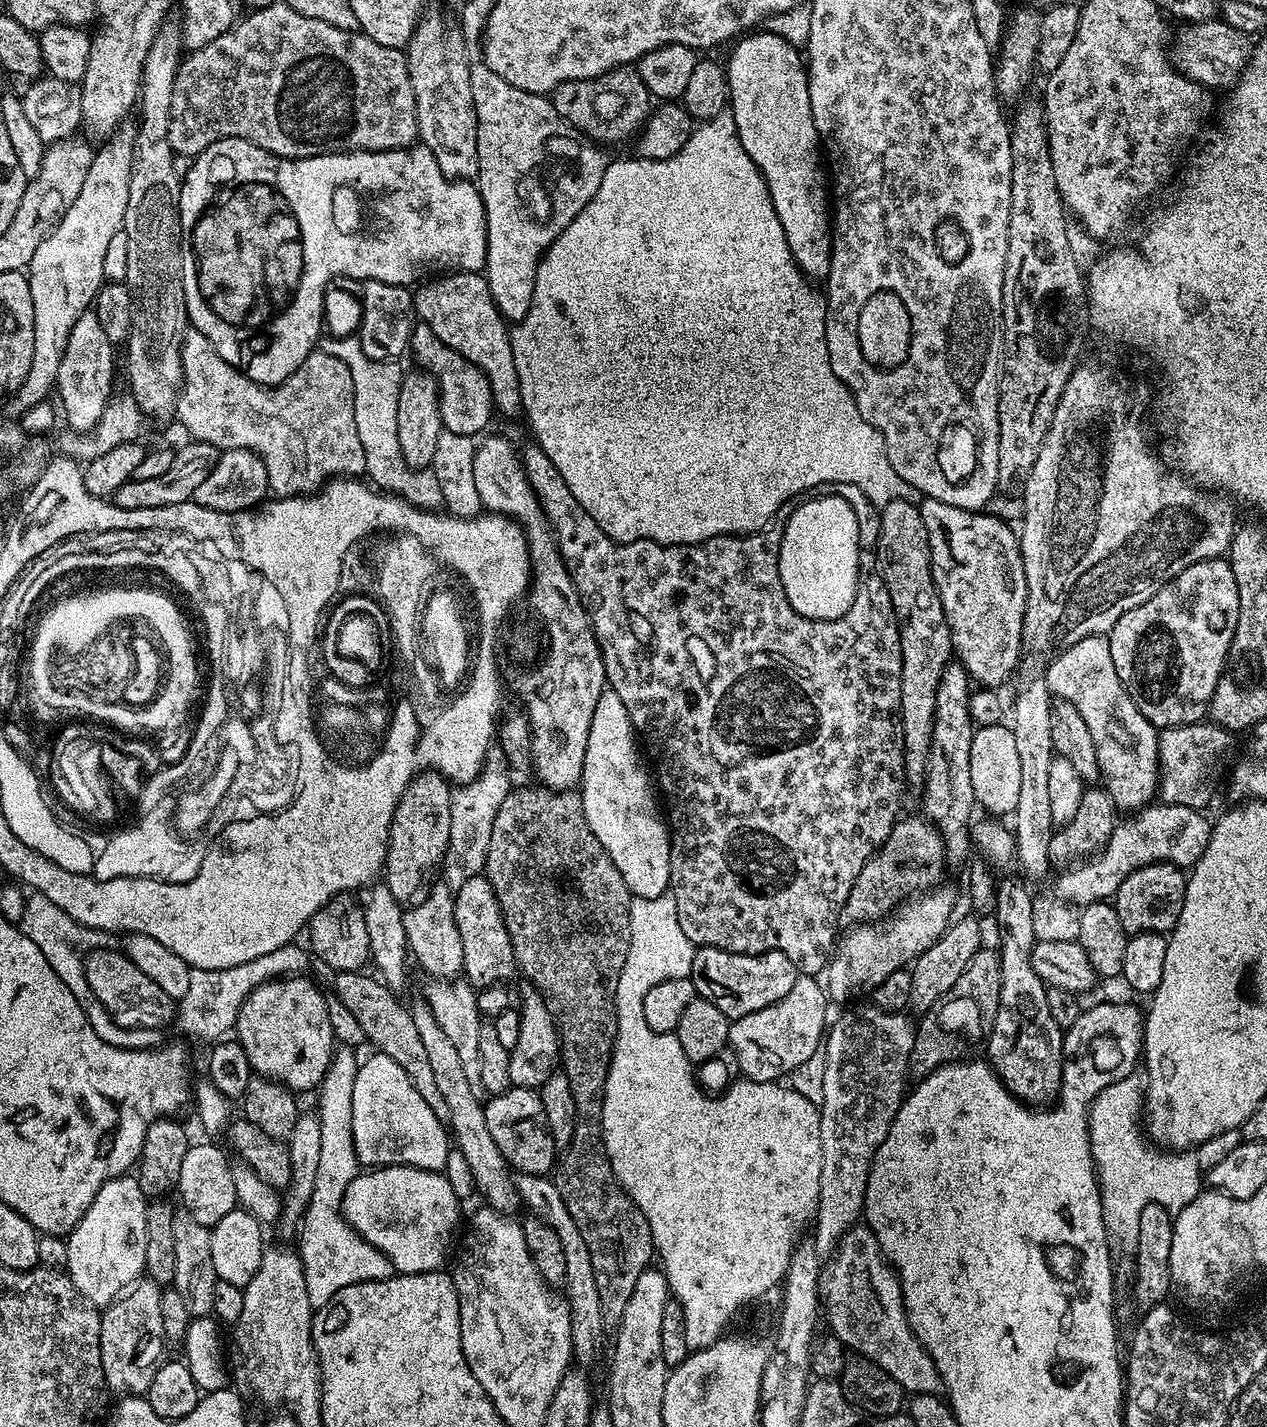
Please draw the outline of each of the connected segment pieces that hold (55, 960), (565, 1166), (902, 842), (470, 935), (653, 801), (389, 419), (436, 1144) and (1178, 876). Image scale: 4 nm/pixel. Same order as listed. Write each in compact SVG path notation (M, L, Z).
M32 894L27 897L25 913L22 914L18 927L21 932L26 934L26 938L30 938L30 942L34 942L34 946L38 946L38 950L42 950L42 954L46 954L46 962L50 962L50 966L54 966L54 974L58 974L62 978L62 982L66 982L66 986L70 986L70 994L74 994L74 998L78 998L86 1018L94 1026L94 1030L100 1035L101 1040L110 1042L119 1048L153 1047L151 1031L142 1028L118 1027L112 1021L112 1015L102 1006L102 1002L98 1002L98 998L94 998L94 990L90 990L90 982L86 982L82 952L76 949L76 943L86 935L85 929L81 925L77 924L75 920L71 920L58 906L54 906L54 902L50 902L50 898Z
M599 1135L573 1136L555 1165L554 1181L590 1250L604 1327L615 1329L622 1322L630 1294L634 1294L638 1274L645 1272L654 1260L650 1222L646 1222L642 1210L634 1206L632 1199L624 1193L624 1187L616 1181Z
M923 815L906 816L897 819L884 845L868 859L866 866L862 866L850 890L850 898L846 898L844 909L840 911L840 919L845 925L881 921L904 901L917 894L927 893L941 883L940 875L944 872L946 857L944 840L939 830Z
M483 875L470 878L455 889L454 918L458 922L458 934L462 934L463 975L473 988L479 990L488 984L508 982L517 971L512 953L510 934L504 925L504 915L498 906L492 884Z
M605 687L602 698L598 698L598 706L594 706L594 718L590 721L586 762L582 766L578 791L584 817L590 830L594 830L594 838L602 842L610 862L618 866L618 874L622 874L633 897L649 900L669 891L672 883L672 841L667 823L661 813L660 816L656 813L658 796L654 791L654 780L643 763L645 761L638 747L636 730L630 722L630 714L626 714L622 698L618 698L612 688Z
M325 335L318 344L319 351L330 354L342 362L346 362L346 370L350 370L350 382L354 382L354 426L358 426L358 438L362 441L362 451L366 453L364 471L367 479L381 493L393 492L401 496L408 504L416 508L444 508L443 494L438 477L432 468L412 468L406 458L402 458L402 445L398 443L398 390L404 377L399 363L391 360L372 360L365 354L355 335L336 337Z
M373 1051L371 1055L369 1060L359 1061L354 1078L352 1137L356 1157L369 1169L405 1164L443 1172L450 1149L450 1132L446 1124L435 1117L398 1062L382 1052Z
M1151 864L1134 870L1134 874L1130 874L1122 886L1118 886L1114 897L1118 922L1122 922L1124 931L1129 934L1171 933L1182 914L1187 885L1185 869L1176 868L1173 864Z

